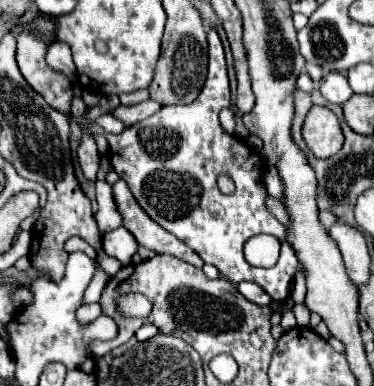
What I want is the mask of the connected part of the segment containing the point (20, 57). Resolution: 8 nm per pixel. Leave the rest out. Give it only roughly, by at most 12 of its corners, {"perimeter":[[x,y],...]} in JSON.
{"perimeter":[[20,31],[16,61],[50,107],[70,113],[72,83],[48,67],[48,43]]}

